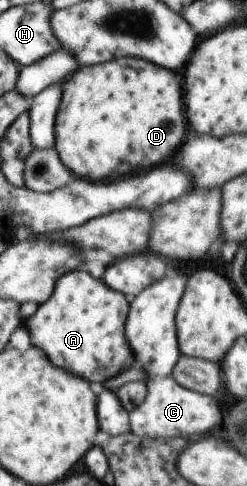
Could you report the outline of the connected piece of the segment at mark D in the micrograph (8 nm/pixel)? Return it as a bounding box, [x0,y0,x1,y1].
[55,57,187,179]

